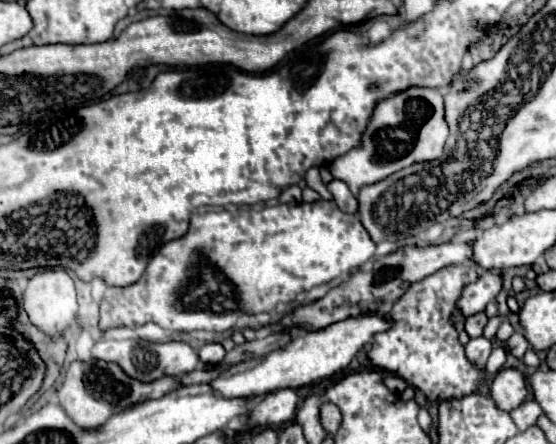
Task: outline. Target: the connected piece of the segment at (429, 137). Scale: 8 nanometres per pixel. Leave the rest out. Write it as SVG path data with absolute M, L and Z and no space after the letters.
M411 86L411 90L403 90L403 94L385 98L379 102L379 106L375 106L361 144L355 146L355 150L335 158L329 170L333 178L343 180L357 196L363 186L381 182L401 168L407 168L415 162L431 162L441 158L447 134L449 130L443 118L443 96L435 88Z

